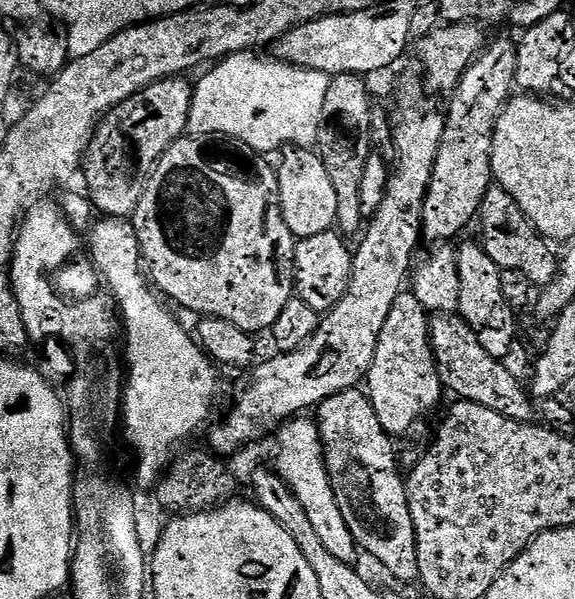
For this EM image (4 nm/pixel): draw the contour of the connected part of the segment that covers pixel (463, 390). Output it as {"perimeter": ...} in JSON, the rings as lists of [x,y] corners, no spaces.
{"perimeter":[[[459,312],[435,314],[428,322],[428,334],[432,350],[436,356],[436,366],[440,371],[440,382],[444,384],[444,388],[449,394],[457,393],[455,396],[462,401],[482,403],[482,407],[490,407],[490,411],[498,411],[498,415],[506,415],[506,419],[527,422],[533,420],[532,404],[534,404],[534,398],[526,388],[525,382],[523,385],[504,366],[505,362],[501,358],[492,357],[490,351],[486,351],[486,347],[482,347],[482,343],[478,343],[478,335],[464,322],[464,318],[460,316]]]}

